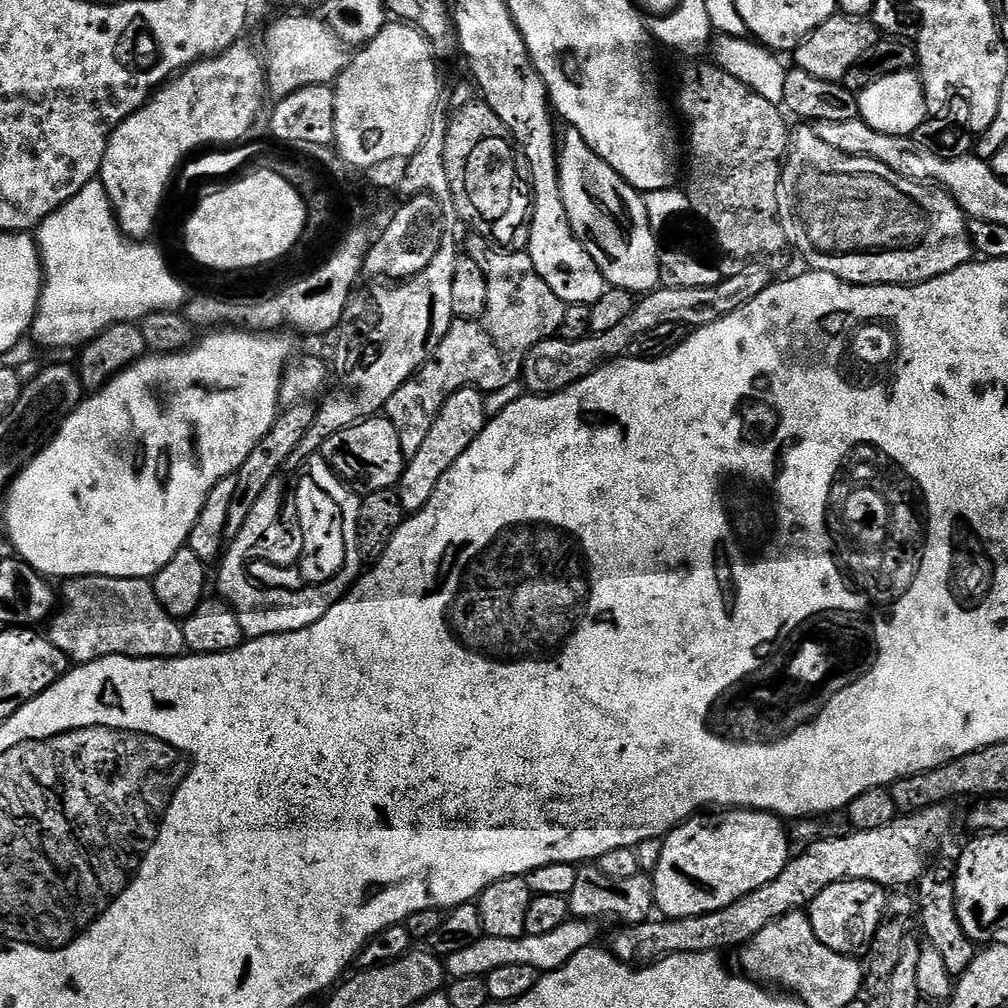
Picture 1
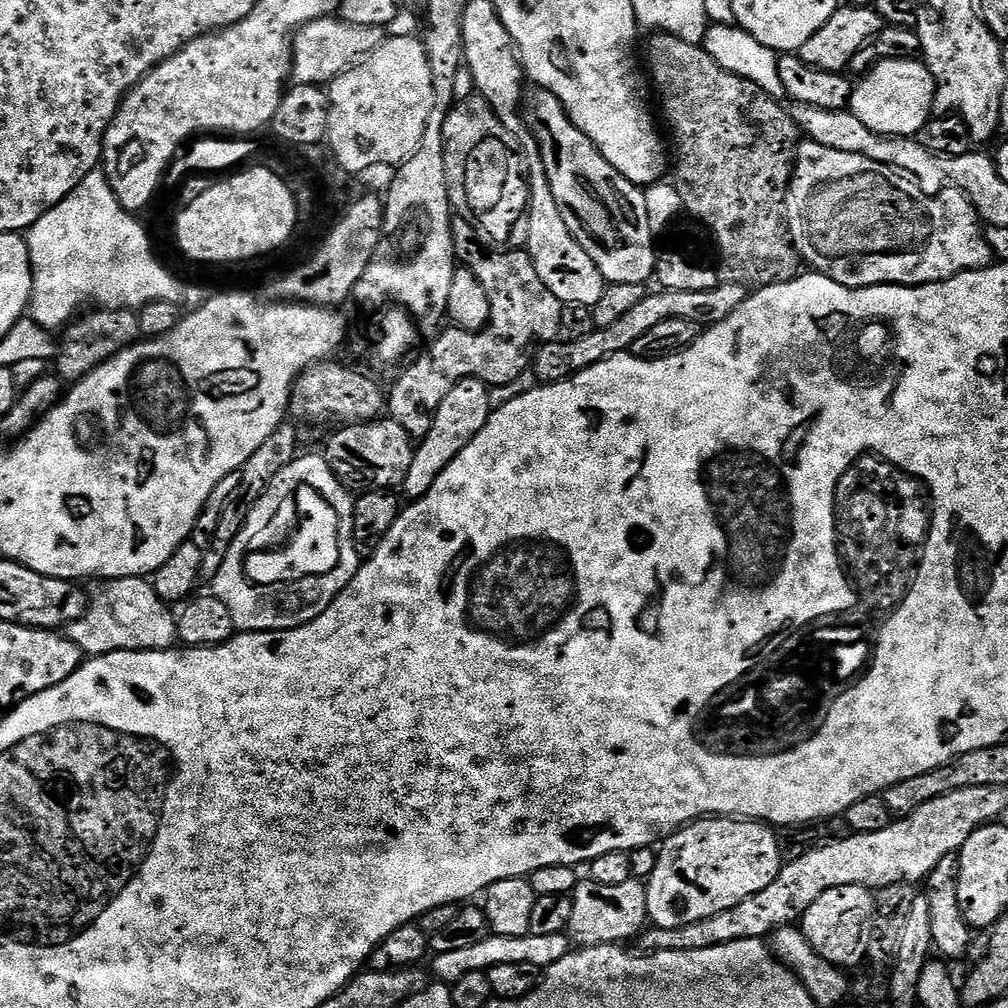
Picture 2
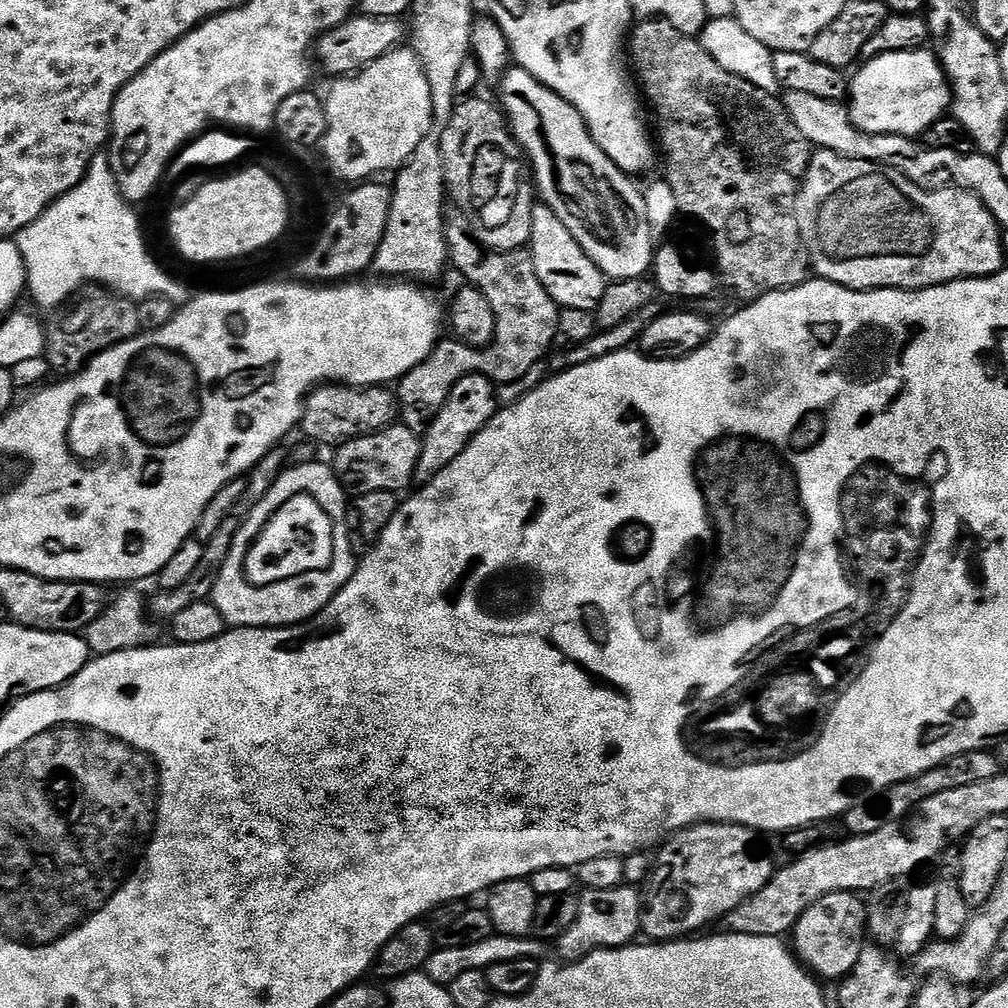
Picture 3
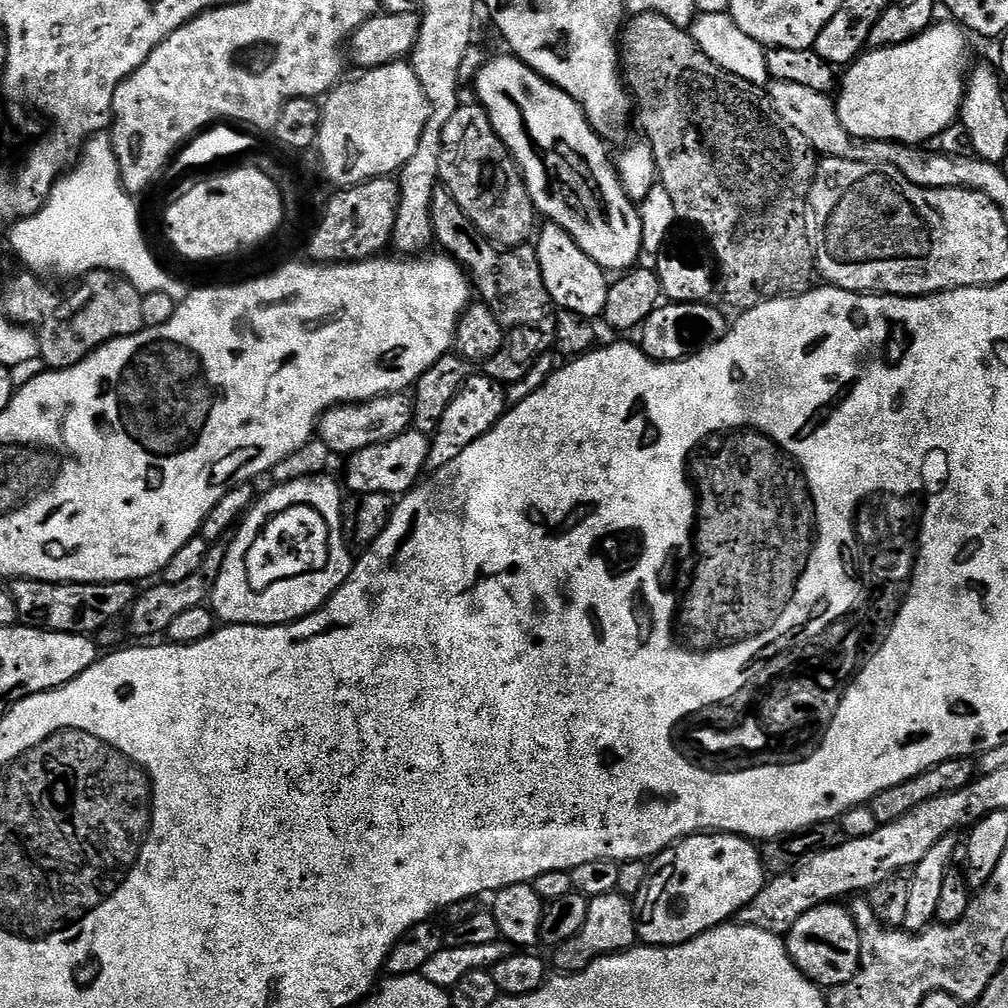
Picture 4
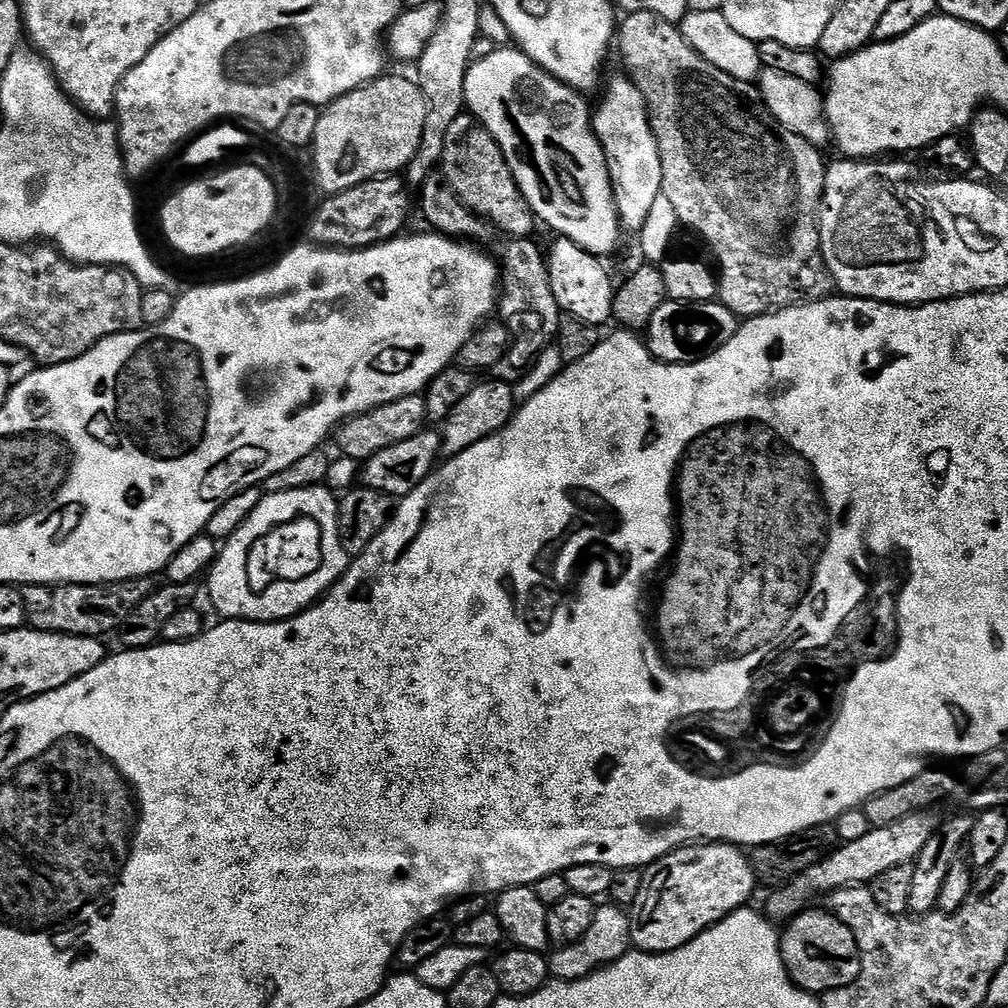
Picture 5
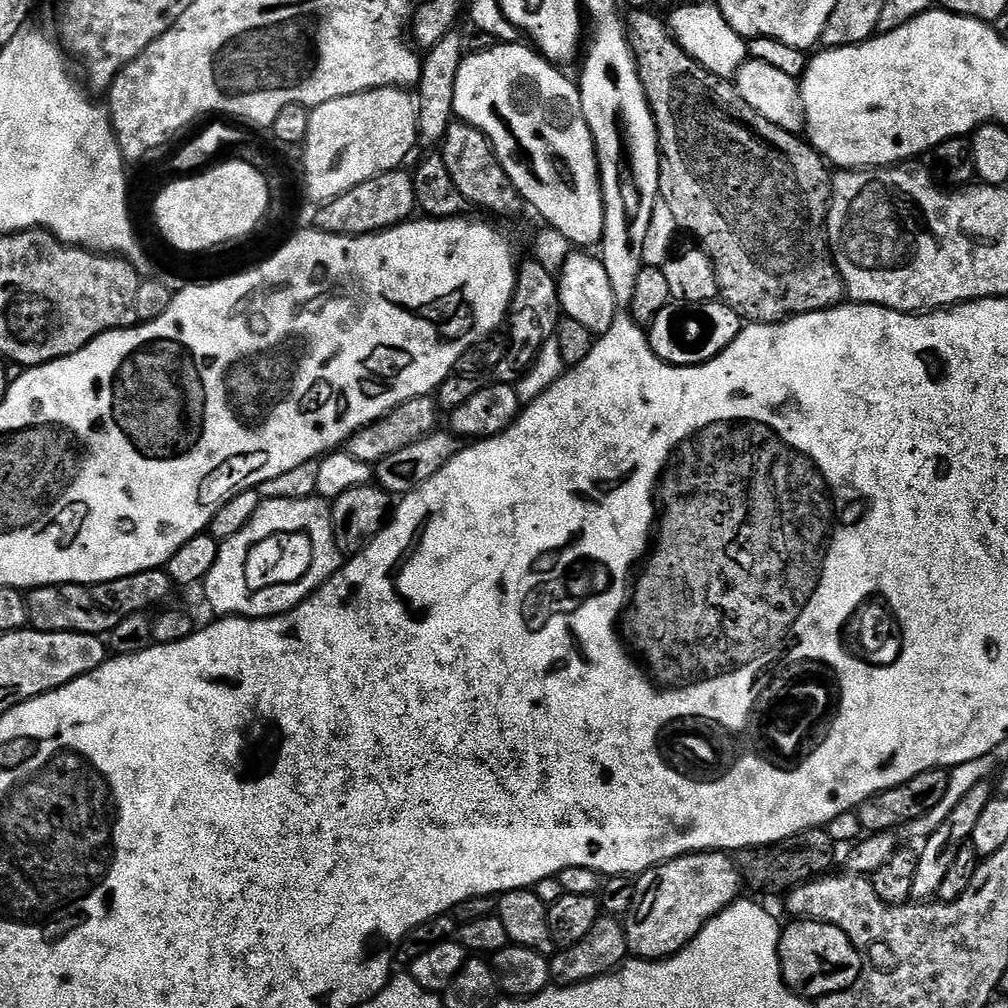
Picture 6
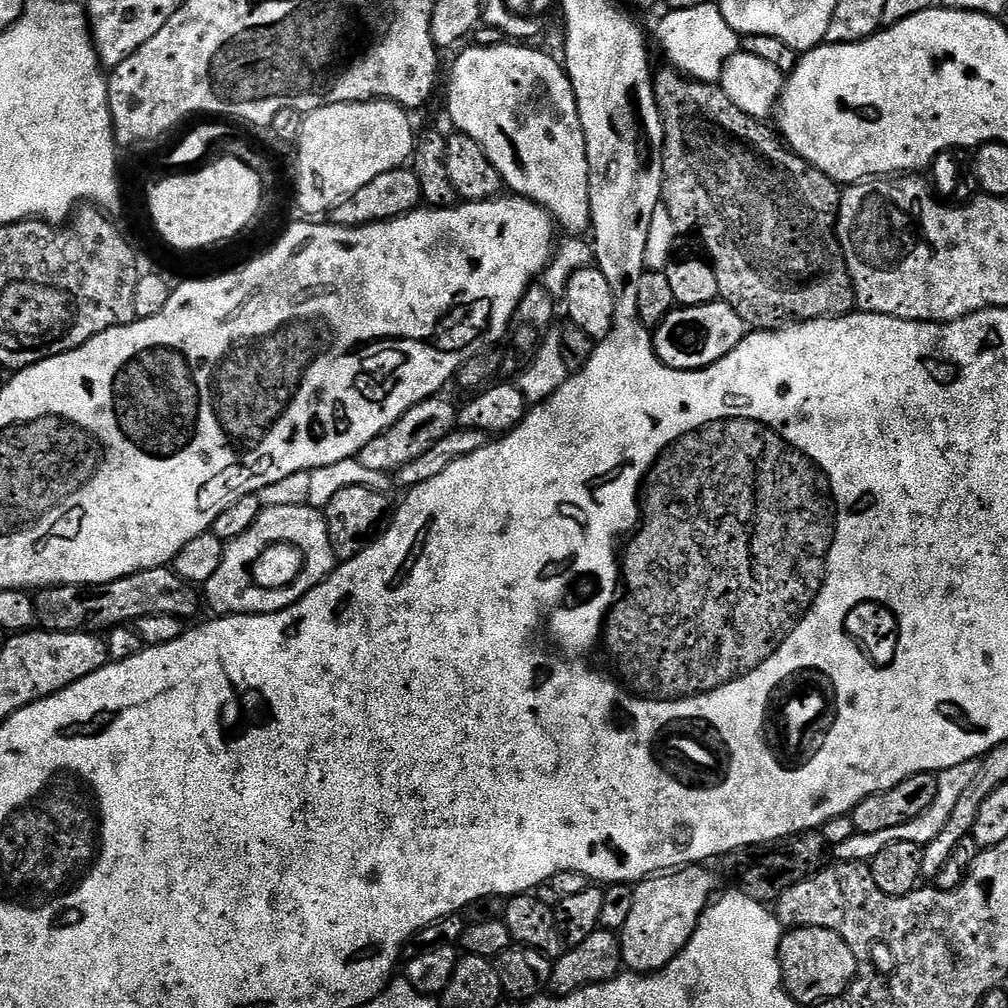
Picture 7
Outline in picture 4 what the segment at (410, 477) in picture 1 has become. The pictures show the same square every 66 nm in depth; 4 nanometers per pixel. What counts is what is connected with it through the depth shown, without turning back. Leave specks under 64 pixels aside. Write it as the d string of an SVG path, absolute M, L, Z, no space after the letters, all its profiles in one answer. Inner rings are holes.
M483 374L469 375L460 388L460 393L446 406L446 414L442 414L442 422L438 422L435 432L431 433L428 446L428 468L435 470L442 466L450 466L466 446L478 442L482 434L494 428L499 420L504 417L509 407L505 385L495 380L493 376Z

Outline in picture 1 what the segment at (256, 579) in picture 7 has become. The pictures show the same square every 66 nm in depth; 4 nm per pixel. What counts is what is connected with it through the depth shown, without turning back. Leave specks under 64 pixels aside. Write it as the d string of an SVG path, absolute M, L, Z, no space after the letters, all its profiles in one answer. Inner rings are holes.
M319 454L309 456L306 461L306 474L314 482L318 494L324 494L326 500L334 502L334 506L338 506L340 518L348 520L346 544L355 559L348 564L304 564L304 572L308 572L308 576L304 576L304 580L296 580L296 576L292 576L292 580L272 580L272 584L284 584L284 588L268 588L268 584L260 584L260 580L252 580L252 572L248 572L248 576L244 576L244 572L240 572L240 563L251 555L255 545L261 541L261 538L267 537L277 527L280 520L278 518L284 504L283 479L281 477L271 479L243 520L240 531L229 543L222 558L224 565L220 568L221 593L219 592L219 595L236 611L236 617L245 637L255 638L273 636L279 632L297 632L318 622L318 618L325 616L328 609L340 599L342 590L347 589L357 579L352 575L352 568L358 572L361 571L361 561L356 557L358 557L357 522L362 498L357 491L344 484L339 476L333 474L332 467L325 462L324 456ZM320 568L328 568L328 576L324 576L324 580L328 580L328 588L324 588L324 584L320 584L320 576L316 576L316 572L320 572ZM336 568L340 568L340 576L332 576L332 572L336 572ZM308 580L312 580L312 592L308 592ZM316 584L320 584L320 588L316 588Z

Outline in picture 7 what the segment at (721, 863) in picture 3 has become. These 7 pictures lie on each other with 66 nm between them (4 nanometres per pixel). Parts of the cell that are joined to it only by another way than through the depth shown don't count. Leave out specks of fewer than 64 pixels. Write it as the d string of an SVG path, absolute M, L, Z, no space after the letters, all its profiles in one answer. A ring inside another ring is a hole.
M689 866L669 870L663 874L649 876L633 887L634 910L630 910L630 918L626 918L626 926L622 926L618 933L620 953L624 959L623 967L627 971L637 974L660 972L687 946L701 916L717 895L716 876L708 868L711 867Z

